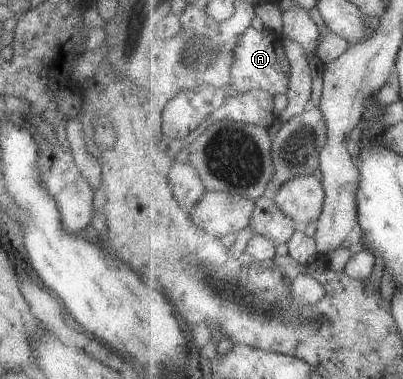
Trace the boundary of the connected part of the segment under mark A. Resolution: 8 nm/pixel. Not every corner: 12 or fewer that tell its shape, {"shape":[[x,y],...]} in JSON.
{"shape":[[250,27],[234,48],[236,91],[289,92],[286,38]]}

